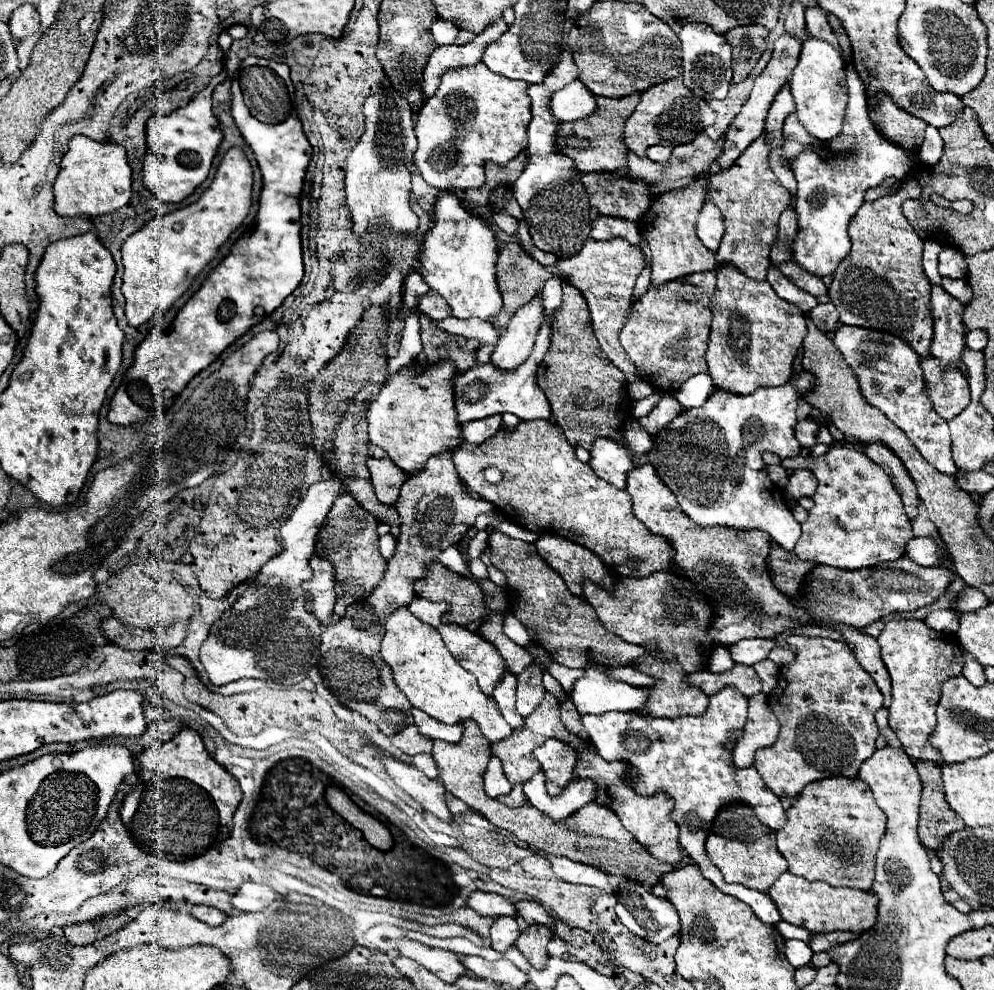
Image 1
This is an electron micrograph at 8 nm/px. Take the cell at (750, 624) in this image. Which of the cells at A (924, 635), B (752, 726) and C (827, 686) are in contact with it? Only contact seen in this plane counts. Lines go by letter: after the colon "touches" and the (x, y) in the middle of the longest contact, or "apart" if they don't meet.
A: touches (887, 670)
B: apart
C: touches (865, 670)

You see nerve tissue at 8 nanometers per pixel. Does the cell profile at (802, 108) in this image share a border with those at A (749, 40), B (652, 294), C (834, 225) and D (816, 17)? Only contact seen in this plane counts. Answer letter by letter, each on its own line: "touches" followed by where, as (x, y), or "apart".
A: apart
B: apart
C: touches (846, 104)
D: touches (824, 40)

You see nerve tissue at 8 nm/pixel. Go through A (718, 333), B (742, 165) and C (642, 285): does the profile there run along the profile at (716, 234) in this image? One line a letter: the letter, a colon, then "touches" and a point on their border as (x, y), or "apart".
A: apart
B: touches (723, 220)
C: apart

